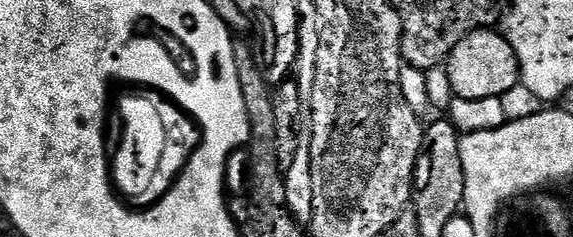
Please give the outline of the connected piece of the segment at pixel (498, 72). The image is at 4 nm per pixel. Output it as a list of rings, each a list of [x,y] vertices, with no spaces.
[[[481,28],[478,32],[467,34],[455,50],[451,50],[447,61],[449,84],[453,87],[453,96],[458,100],[475,98],[508,97],[513,87],[521,84],[519,58],[511,42],[500,31],[493,28]]]

